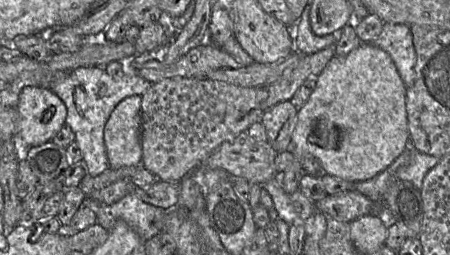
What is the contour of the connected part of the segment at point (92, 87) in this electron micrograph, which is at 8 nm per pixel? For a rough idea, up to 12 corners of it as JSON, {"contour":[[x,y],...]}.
{"contour":[[120,60],[112,77],[77,67],[50,88],[96,177],[109,168],[103,134],[121,100],[152,84]]}

